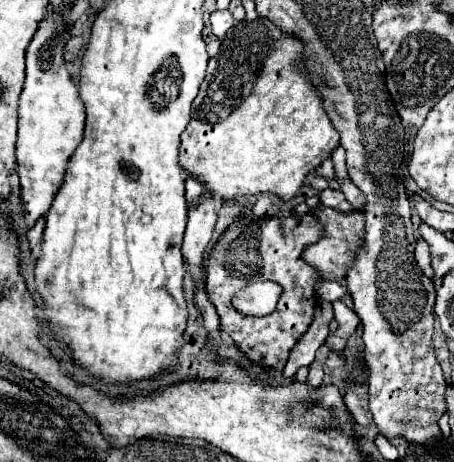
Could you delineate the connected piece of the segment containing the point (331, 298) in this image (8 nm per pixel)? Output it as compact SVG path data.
M321 280L317 284L317 294L321 300L327 300L327 302L335 302L335 300L343 300L349 290L337 282L327 282L327 280Z

